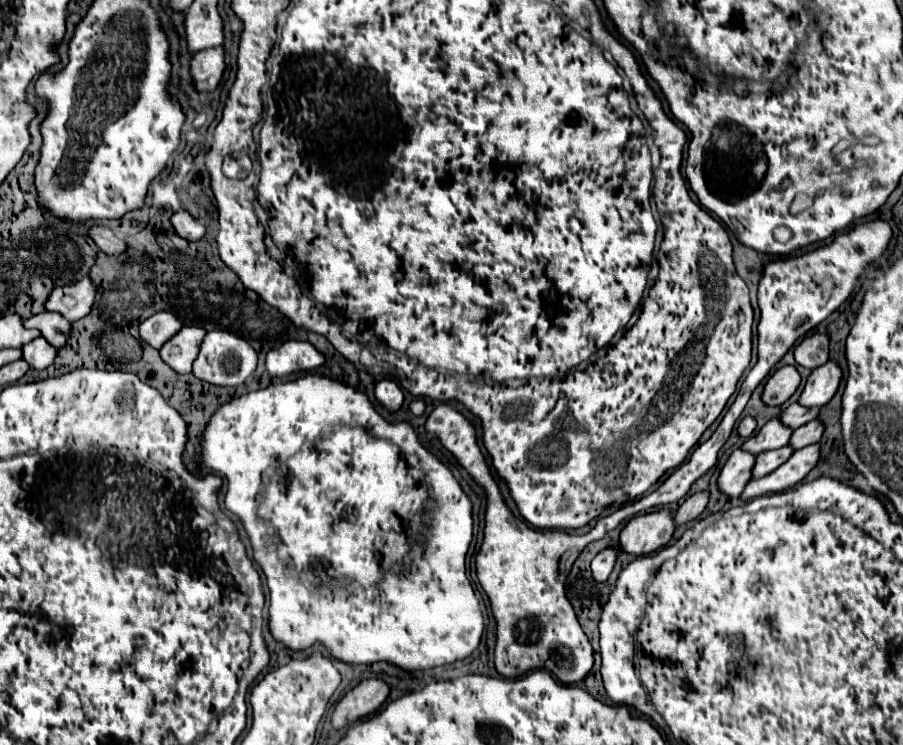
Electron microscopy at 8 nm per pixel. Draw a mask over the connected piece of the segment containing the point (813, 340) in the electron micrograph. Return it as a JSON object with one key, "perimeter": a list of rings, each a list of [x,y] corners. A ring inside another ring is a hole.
{"perimeter":[[[816,331],[812,335],[808,335],[796,349],[794,349],[794,357],[796,363],[808,369],[816,369],[822,363],[828,361],[828,343],[830,343],[830,335],[826,331]]]}

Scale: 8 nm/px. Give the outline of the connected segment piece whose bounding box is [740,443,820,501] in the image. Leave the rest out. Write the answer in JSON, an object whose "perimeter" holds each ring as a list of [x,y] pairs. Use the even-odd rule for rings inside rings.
{"perimeter":[[[812,443],[808,447],[802,447],[800,451],[796,451],[796,455],[792,455],[788,459],[788,463],[782,463],[770,475],[766,475],[762,479],[752,479],[746,485],[740,499],[750,501],[754,497],[762,497],[762,495],[768,495],[768,493],[780,493],[780,491],[792,489],[794,485],[798,485],[810,473],[810,469],[816,467],[818,457],[820,457],[820,443]]]}

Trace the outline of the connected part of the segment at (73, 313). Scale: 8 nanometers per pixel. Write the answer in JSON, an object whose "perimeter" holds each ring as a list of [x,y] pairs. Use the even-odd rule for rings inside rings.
{"perimeter":[[[84,277],[74,285],[56,287],[46,301],[46,309],[60,313],[68,321],[78,321],[92,311],[92,301],[96,301],[96,283]]]}

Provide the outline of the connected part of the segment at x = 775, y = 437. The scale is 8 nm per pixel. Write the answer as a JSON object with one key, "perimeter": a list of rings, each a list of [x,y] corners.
{"perimeter":[[[772,419],[768,421],[756,435],[752,435],[750,439],[744,441],[742,449],[758,455],[762,451],[770,451],[770,449],[780,449],[784,445],[788,445],[788,439],[792,437],[792,431],[790,427],[784,427],[780,423],[780,419]]]}

